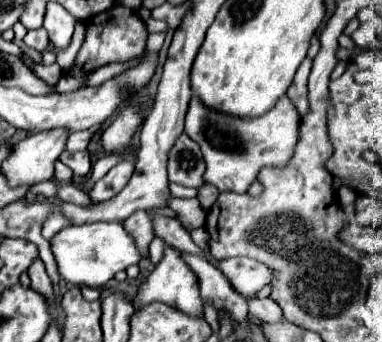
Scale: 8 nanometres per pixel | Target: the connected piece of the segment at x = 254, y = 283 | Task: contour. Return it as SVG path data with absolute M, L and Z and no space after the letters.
M228 258L228 260L220 260L216 264L216 268L222 270L224 276L228 276L230 284L242 296L256 294L266 284L270 284L272 278L274 278L274 270L272 268L268 268L266 264L262 264L258 260L252 260L252 258Z

